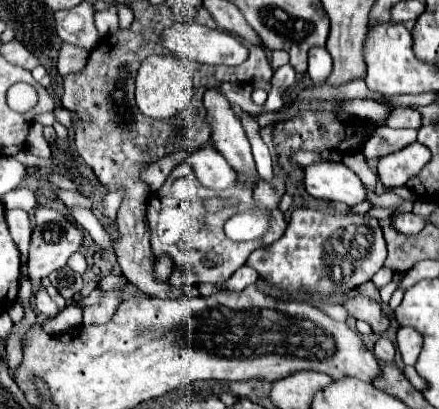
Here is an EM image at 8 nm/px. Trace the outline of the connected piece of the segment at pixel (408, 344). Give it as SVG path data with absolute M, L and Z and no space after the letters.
M401 327L397 333L397 347L401 351L405 365L415 365L417 355L421 351L421 335L411 327Z

